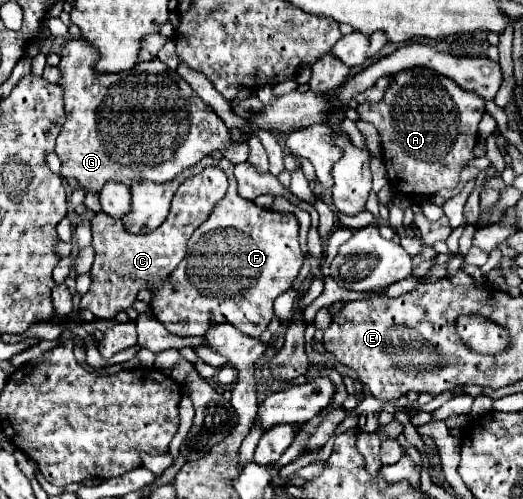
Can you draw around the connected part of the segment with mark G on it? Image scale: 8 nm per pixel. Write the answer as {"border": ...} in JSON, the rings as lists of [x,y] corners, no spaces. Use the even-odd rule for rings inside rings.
{"border":[[[72,39],[66,43],[60,59],[60,71],[64,87],[64,107],[66,107],[66,123],[56,141],[56,155],[62,161],[60,175],[66,179],[78,181],[84,189],[98,193],[110,179],[116,183],[132,185],[138,181],[152,183],[168,183],[178,171],[198,163],[204,155],[220,151],[234,165],[244,163],[250,155],[246,143],[236,143],[230,137],[224,121],[194,93],[194,89],[172,69],[168,69],[162,61],[154,59],[148,63],[136,63],[134,71],[122,71],[114,75],[98,75],[94,71],[94,63],[98,63],[98,51],[86,43],[86,39]]]}

